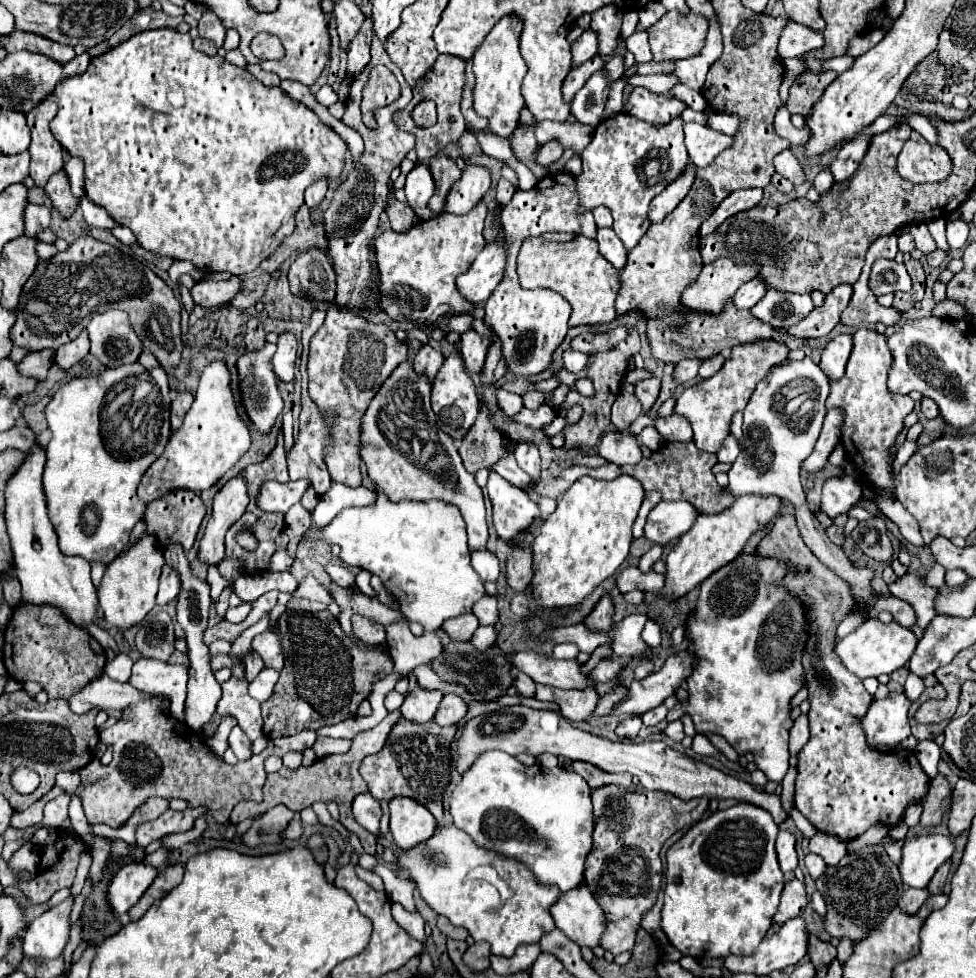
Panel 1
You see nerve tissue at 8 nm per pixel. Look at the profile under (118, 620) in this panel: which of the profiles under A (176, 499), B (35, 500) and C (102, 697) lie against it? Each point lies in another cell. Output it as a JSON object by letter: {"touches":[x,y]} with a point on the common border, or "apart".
{"A":{"touches":[154,539]},"B":{"touches":[98,606]},"C":"apart"}

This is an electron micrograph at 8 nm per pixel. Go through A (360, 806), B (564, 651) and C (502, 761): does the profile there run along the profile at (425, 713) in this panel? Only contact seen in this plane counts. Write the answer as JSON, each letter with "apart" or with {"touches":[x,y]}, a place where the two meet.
{"A":"apart","B":"apart","C":"apart"}

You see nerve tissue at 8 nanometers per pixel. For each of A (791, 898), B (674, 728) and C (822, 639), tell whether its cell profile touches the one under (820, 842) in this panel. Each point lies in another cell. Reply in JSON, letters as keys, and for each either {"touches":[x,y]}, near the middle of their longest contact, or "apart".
{"A":"apart","B":"apart","C":{"touches":[832,835]}}

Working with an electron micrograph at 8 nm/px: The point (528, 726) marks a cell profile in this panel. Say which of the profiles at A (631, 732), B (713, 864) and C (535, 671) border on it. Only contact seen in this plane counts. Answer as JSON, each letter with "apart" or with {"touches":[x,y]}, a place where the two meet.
{"A":{"touches":[628,740]},"B":{"touches":[763,809]},"C":"apart"}

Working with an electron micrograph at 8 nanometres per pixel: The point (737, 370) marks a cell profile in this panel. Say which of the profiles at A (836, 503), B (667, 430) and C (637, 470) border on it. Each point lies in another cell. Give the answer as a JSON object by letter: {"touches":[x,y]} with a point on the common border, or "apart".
{"A":"apart","B":{"touches":[686,422]},"C":{"touches":[701,450]}}

